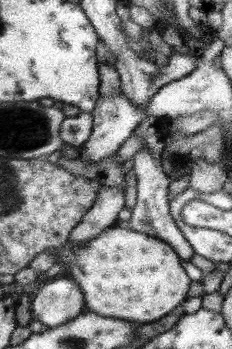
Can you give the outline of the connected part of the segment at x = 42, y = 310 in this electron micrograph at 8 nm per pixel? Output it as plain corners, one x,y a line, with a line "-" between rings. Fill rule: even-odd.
70,278
48,280
31,295
31,312
33,320
41,321
44,327
56,327
78,317
86,309
82,291

